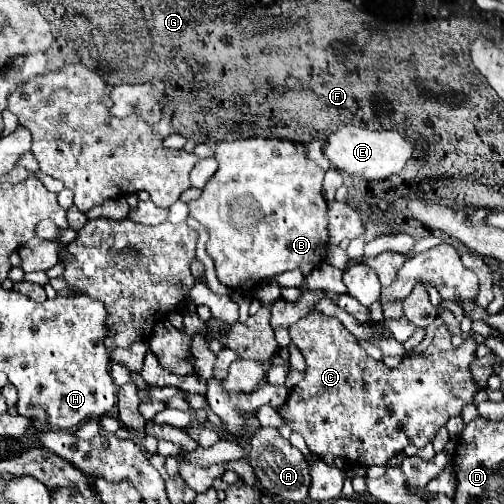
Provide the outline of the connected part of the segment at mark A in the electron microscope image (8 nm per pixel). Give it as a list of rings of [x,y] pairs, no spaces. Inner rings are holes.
[[[259,427],[249,441],[249,463],[255,469],[255,475],[259,477],[261,485],[279,499],[291,499],[291,501],[305,501],[309,495],[311,475],[309,465],[305,463],[299,449],[295,449],[289,441],[277,435],[275,427]]]

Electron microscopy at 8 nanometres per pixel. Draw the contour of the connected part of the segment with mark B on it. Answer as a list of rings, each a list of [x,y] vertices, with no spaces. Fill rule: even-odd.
[[[251,137],[243,141],[219,141],[215,145],[219,169],[201,189],[201,197],[189,201],[189,215],[209,231],[207,253],[211,255],[217,279],[229,289],[255,289],[263,279],[277,277],[291,269],[311,273],[327,251],[327,203],[321,195],[325,171],[307,161],[305,149],[299,143],[285,139]]]

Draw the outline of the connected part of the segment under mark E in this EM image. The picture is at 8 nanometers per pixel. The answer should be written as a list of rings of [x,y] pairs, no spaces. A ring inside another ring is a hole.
[[[341,125],[335,133],[329,133],[323,143],[323,155],[331,161],[331,165],[349,175],[357,175],[363,179],[387,179],[397,175],[405,163],[411,159],[415,151],[415,143],[395,131],[369,131],[357,125]]]

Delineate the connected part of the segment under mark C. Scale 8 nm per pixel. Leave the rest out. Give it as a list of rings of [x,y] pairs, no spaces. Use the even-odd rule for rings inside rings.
[[[311,311],[299,321],[299,325],[291,325],[289,337],[291,343],[303,353],[307,371],[303,381],[291,389],[289,399],[277,407],[277,411],[291,431],[301,433],[307,447],[313,453],[323,455],[325,461],[339,455],[359,465],[385,465],[391,455],[401,453],[409,443],[415,443],[415,447],[431,443],[433,435],[451,417],[461,415],[461,409],[471,403],[477,393],[477,385],[469,373],[469,363],[475,359],[477,343],[467,337],[461,347],[453,347],[451,333],[445,323],[437,327],[431,345],[423,353],[403,357],[397,369],[389,369],[381,361],[371,359],[339,319],[327,317],[319,311]]]

